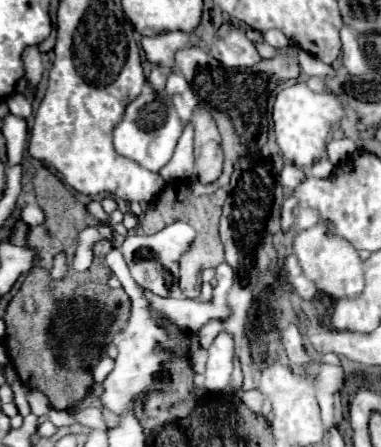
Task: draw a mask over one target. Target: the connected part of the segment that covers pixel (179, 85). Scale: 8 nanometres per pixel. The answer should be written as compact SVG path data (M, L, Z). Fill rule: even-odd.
M172 72L172 74L168 76L166 92L168 92L170 96L172 96L172 94L182 94L186 88L188 88L188 84L186 84L186 78L184 78L182 74L178 74L178 72Z

